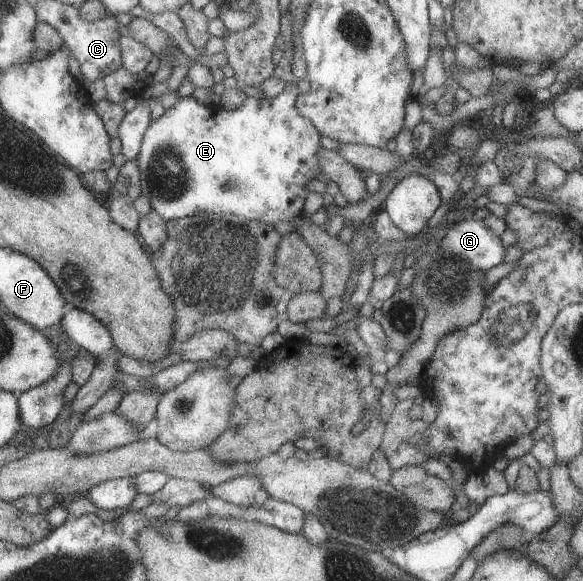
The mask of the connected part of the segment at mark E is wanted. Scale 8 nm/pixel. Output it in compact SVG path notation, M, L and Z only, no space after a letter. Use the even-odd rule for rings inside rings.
M297 81L287 83L286 88L280 95L274 98L255 98L249 96L244 99L243 104L234 110L224 109L222 105L203 105L195 99L192 95L189 97L179 98L173 107L165 110L163 115L157 120L150 120L149 125L146 127L144 136L142 137L142 146L140 154L138 155L138 165L140 169L140 185L142 195L149 198L153 210L158 211L166 221L176 220L187 216L195 216L197 213L233 213L233 215L241 215L245 220L255 220L268 226L274 226L277 222L289 222L297 216L305 214L303 204L307 197L308 191L305 185L319 177L323 173L320 159L320 149L322 148L319 141L321 135L315 129L315 126L303 117L297 109L295 97L297 93L301 93L297 88Z

